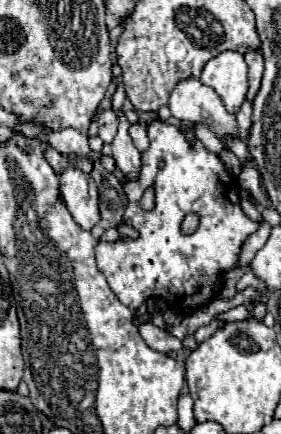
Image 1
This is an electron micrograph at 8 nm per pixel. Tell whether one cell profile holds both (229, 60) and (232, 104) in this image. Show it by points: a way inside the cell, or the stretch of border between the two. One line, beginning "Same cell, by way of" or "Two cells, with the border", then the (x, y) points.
Same cell, by way of (232, 82)

